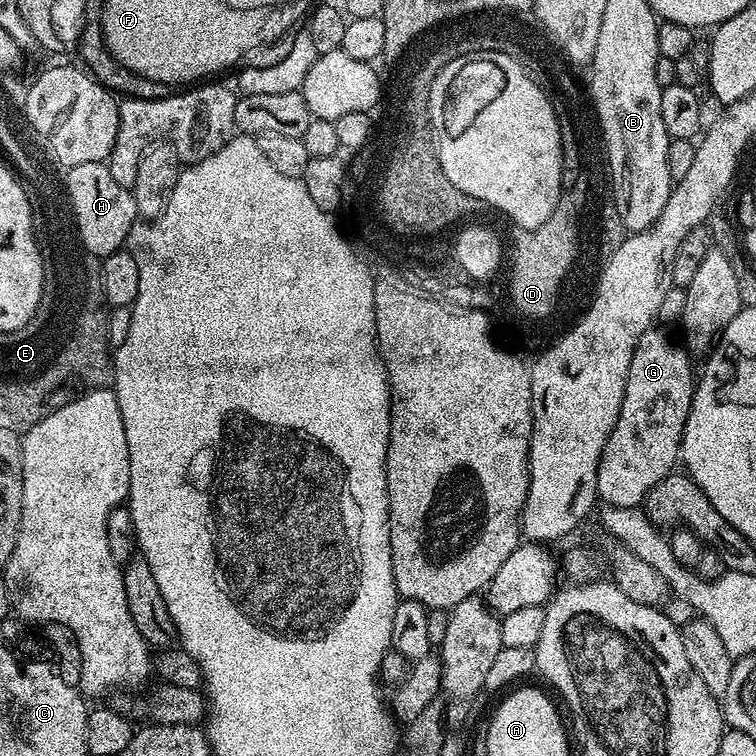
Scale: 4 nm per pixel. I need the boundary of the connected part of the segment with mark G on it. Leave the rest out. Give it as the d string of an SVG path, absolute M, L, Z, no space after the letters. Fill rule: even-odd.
M659 327L649 328L646 334L642 334L638 346L634 346L634 358L630 358L626 390L622 394L622 410L600 455L596 494L608 506L635 508L643 505L650 490L654 490L654 486L658 486L658 482L662 482L667 476L673 475L675 468L672 467L681 459L680 442L684 439L684 424L692 413L693 357L679 339L676 341L674 337L667 336Z

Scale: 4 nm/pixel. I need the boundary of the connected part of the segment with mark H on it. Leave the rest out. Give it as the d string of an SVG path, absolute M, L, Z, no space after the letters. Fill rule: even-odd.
M86 162L70 168L72 196L75 197L76 211L83 229L82 242L86 250L103 258L121 251L127 245L128 236L138 223L136 200L131 191L114 182L107 163Z

